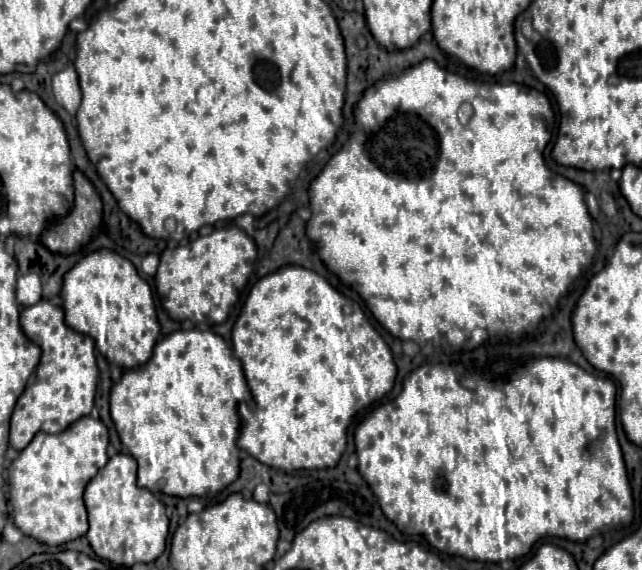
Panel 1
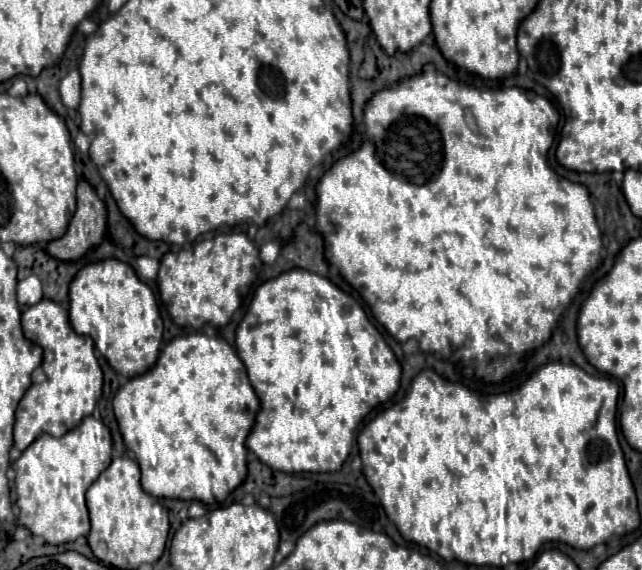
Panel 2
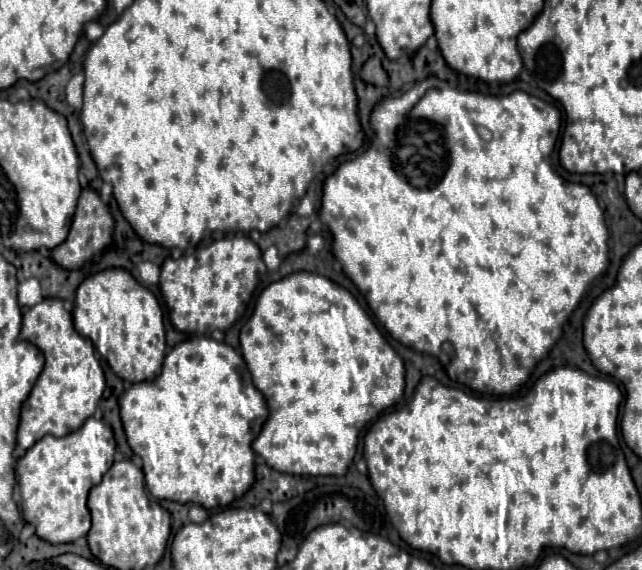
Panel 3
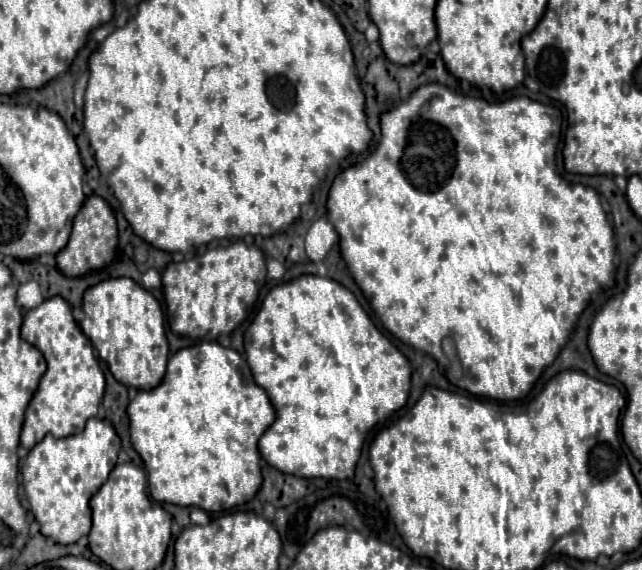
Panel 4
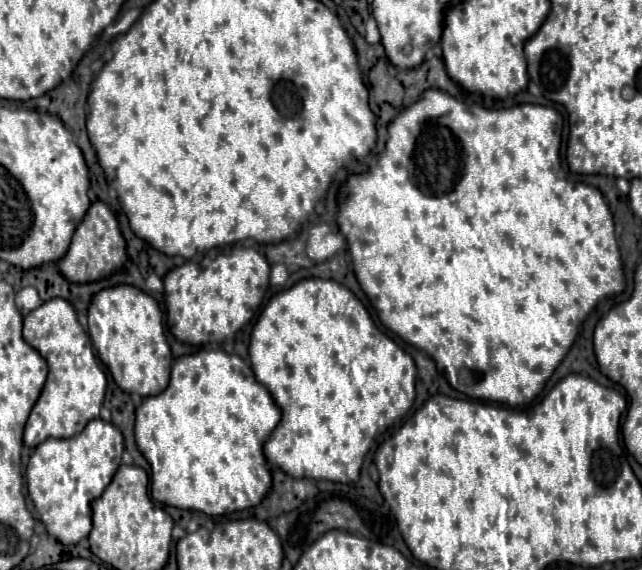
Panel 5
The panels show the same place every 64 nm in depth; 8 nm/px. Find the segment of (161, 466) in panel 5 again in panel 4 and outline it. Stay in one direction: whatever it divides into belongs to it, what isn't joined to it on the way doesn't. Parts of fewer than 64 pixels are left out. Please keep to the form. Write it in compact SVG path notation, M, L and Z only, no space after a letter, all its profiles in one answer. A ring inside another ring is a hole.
M198 342L180 348L168 358L162 382L150 390L138 390L126 408L130 440L144 460L150 496L158 502L178 506L200 506L206 512L222 512L254 498L262 484L258 440L276 418L266 392L254 382L246 360L218 342Z

